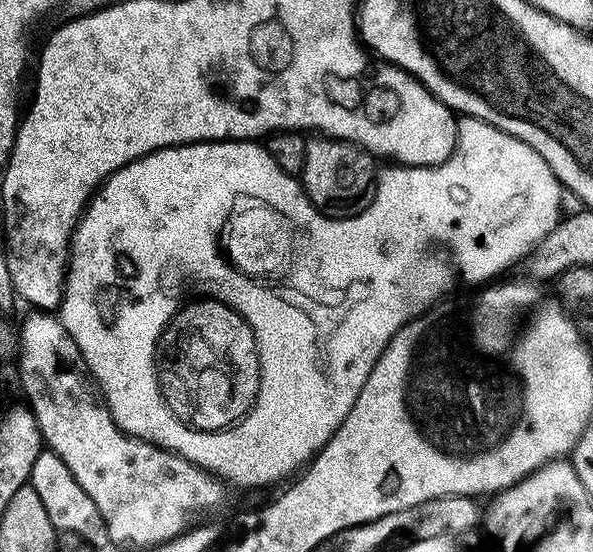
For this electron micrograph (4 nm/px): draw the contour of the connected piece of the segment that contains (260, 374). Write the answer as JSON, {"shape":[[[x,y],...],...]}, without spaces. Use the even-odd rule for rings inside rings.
{"shape":[[[460,116],[457,124],[459,134],[449,160],[442,161],[439,165],[395,163],[387,167],[391,169],[380,168],[373,186],[371,205],[353,217],[333,217],[322,213],[307,198],[300,178],[281,171],[281,167],[277,167],[277,159],[273,159],[267,148],[255,141],[204,141],[198,145],[172,145],[169,149],[159,149],[155,153],[138,157],[133,163],[121,167],[112,177],[108,177],[96,188],[95,196],[87,204],[75,227],[75,234],[71,236],[67,284],[63,287],[63,304],[59,306],[57,316],[67,328],[68,338],[78,349],[80,358],[106,401],[107,409],[113,415],[117,427],[124,429],[131,437],[151,441],[170,453],[181,455],[189,463],[199,469],[206,469],[208,473],[215,474],[232,486],[244,485],[247,489],[255,489],[258,485],[271,485],[282,477],[290,478],[298,474],[337,432],[345,415],[349,415],[361,387],[365,387],[365,379],[369,379],[377,359],[385,351],[393,335],[397,335],[400,327],[415,317],[420,317],[436,303],[442,302],[439,300],[446,293],[453,292],[458,285],[475,284],[475,287],[479,287],[498,278],[502,269],[517,264],[530,249],[532,252],[538,247],[541,239],[545,239],[545,235],[549,235],[549,231],[553,231],[553,227],[561,220],[559,208],[563,205],[563,197],[565,198],[564,190],[553,175],[549,163],[545,163],[545,159],[541,159],[541,155],[537,155],[533,147],[476,117]],[[196,295],[211,298],[207,299],[207,309],[219,309],[219,313],[223,313],[223,304],[228,305],[247,320],[247,325],[239,325],[239,329],[235,329],[239,337],[235,337],[235,333],[227,337],[227,341],[231,341],[227,357],[235,361],[235,373],[227,373],[227,385],[223,385],[223,377],[199,377],[199,381],[191,381],[191,385],[179,385],[183,377],[171,377],[171,385],[167,385],[167,390],[163,393],[159,386],[157,368],[157,350],[163,332],[163,320],[167,313],[171,313],[171,309],[176,309]],[[167,401],[175,401],[172,409],[168,407]],[[238,417],[243,417],[243,421],[231,425]]]}

